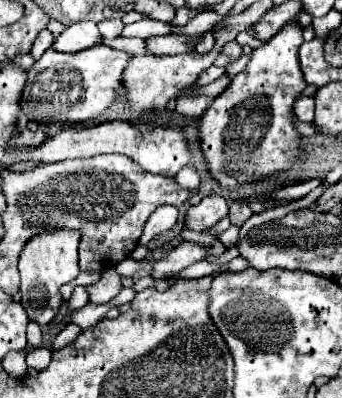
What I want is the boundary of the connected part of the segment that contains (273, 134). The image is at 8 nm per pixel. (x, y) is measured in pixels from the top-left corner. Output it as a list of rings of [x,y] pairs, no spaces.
[[[299,21],[287,23],[275,37],[263,43],[259,49],[251,53],[251,59],[239,75],[231,79],[227,89],[211,103],[211,107],[201,117],[201,147],[205,151],[211,175],[223,185],[233,187],[235,183],[245,183],[251,179],[259,179],[261,175],[273,175],[277,171],[291,169],[291,161],[299,149],[301,135],[293,127],[293,103],[295,97],[307,87],[303,83],[303,75],[299,69],[297,51],[303,43],[303,27]]]

